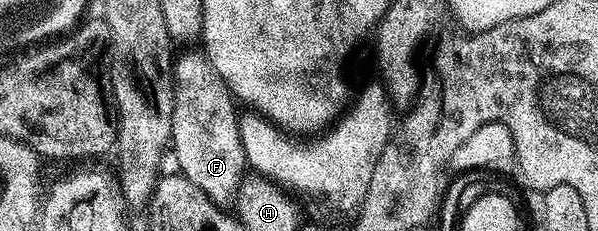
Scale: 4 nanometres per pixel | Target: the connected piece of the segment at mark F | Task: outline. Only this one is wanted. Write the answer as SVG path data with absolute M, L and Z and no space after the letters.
M204 51L185 52L176 57L173 62L173 121L171 130L173 138L171 141L171 152L177 155L177 164L180 175L187 177L203 194L210 196L216 204L228 205L227 202L236 195L237 187L243 179L247 170L245 151L241 145L241 135L239 134L238 105L235 97L225 85L225 80L219 78L215 66L211 66L209 57Z

